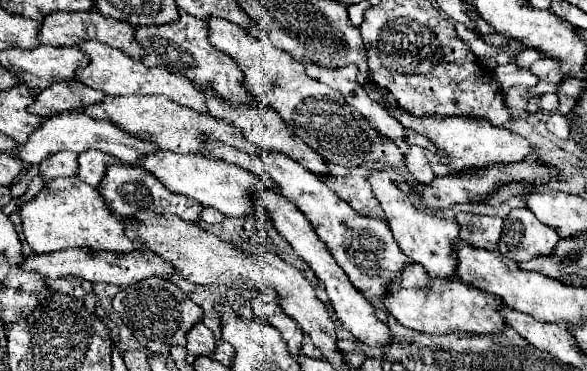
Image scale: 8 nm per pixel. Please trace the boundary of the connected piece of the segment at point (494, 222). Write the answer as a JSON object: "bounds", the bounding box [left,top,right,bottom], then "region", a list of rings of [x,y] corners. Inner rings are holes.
{"bounds":[456,213,502,251],"region":[[[458,213],[456,223],[460,225],[460,239],[466,241],[468,245],[478,249],[490,249],[490,251],[498,247],[498,239],[502,231],[500,217]]]}

